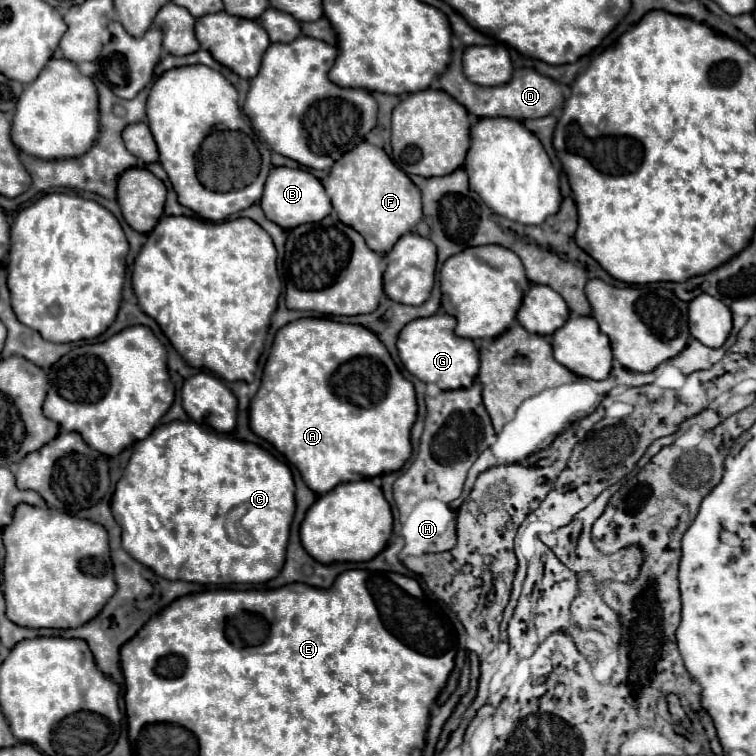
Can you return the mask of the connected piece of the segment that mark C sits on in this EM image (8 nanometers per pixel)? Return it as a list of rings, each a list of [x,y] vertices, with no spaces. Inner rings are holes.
[[[173,421],[165,425],[157,425],[155,431],[143,439],[143,443],[135,443],[135,449],[131,453],[131,459],[123,471],[123,477],[119,479],[113,499],[111,499],[111,511],[115,521],[121,525],[121,545],[123,549],[143,563],[145,567],[153,569],[157,575],[169,579],[169,581],[193,581],[203,585],[231,585],[231,583],[265,583],[273,579],[285,561],[285,547],[289,540],[290,525],[295,513],[295,485],[291,471],[285,463],[277,461],[269,451],[261,449],[259,445],[233,439],[233,435],[217,433],[213,429],[205,429],[193,421]]]

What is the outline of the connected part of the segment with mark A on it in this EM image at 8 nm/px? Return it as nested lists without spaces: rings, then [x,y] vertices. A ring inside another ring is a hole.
[[[297,319],[293,323],[287,323],[285,327],[281,327],[273,339],[265,369],[263,369],[263,377],[261,377],[261,385],[257,395],[251,399],[249,405],[249,427],[255,435],[259,435],[261,439],[265,439],[267,443],[271,443],[279,453],[285,455],[285,459],[289,463],[293,463],[303,481],[307,483],[307,487],[311,491],[315,491],[317,495],[323,495],[327,491],[331,491],[335,485],[339,483],[347,483],[347,481],[359,481],[359,479],[371,479],[377,475],[385,475],[391,471],[397,471],[403,467],[403,463],[409,459],[411,455],[411,427],[417,419],[417,399],[415,399],[415,389],[413,383],[407,381],[397,365],[393,363],[389,351],[385,349],[385,345],[375,337],[375,333],[371,333],[369,329],[365,329],[363,325],[351,325],[351,323],[335,323],[331,319]]]

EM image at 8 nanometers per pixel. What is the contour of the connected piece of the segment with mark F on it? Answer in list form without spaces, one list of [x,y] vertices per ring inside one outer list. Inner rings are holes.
[[[367,141],[359,143],[339,161],[335,161],[323,187],[331,199],[339,221],[359,231],[375,253],[391,251],[395,241],[401,235],[413,231],[423,217],[421,193],[415,183],[393,165],[393,161],[381,147],[375,147]]]

